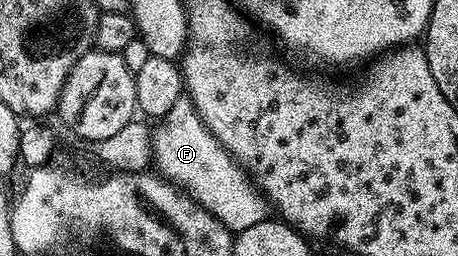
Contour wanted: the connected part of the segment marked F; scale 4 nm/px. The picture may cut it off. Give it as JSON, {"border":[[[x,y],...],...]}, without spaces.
{"border":[[[187,96],[174,100],[174,108],[155,123],[152,135],[152,162],[160,177],[168,179],[189,194],[226,229],[239,232],[269,217],[267,198],[256,189],[248,173],[222,148],[220,141],[206,128],[194,104]]]}

